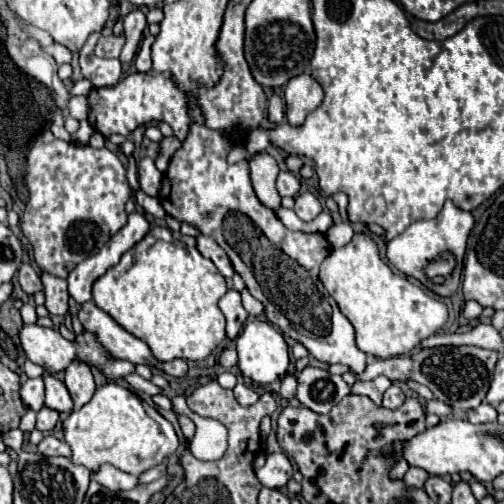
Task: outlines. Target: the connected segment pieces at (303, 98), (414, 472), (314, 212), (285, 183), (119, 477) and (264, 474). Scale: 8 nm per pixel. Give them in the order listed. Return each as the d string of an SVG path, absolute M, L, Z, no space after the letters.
M300 74L286 84L284 100L288 124L300 126L304 124L306 114L320 106L320 102L324 100L324 90L310 74Z
M414 466L404 476L404 482L408 486L414 486L414 488L422 488L426 480L428 480L428 472L426 470L420 470L420 468L414 468Z
M300 192L296 196L296 206L294 212L302 218L302 220L314 220L320 212L322 212L322 204L318 200L318 196L314 196L312 192Z
M280 172L276 180L276 188L280 196L296 196L300 190L300 182L292 172Z
M104 464L96 474L92 474L92 478L110 490L132 490L132 486L140 484L138 476L126 474L110 464Z
M284 452L266 454L266 464L260 470L256 470L256 478L266 488L284 488L292 474L294 468Z

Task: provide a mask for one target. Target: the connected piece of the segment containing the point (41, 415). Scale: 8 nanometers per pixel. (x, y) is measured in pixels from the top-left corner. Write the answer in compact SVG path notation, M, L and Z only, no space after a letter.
M42 408L42 410L38 412L36 430L40 430L40 432L50 432L50 430L54 428L54 424L58 422L58 418L60 418L60 414L58 414L56 410L52 410L52 408Z

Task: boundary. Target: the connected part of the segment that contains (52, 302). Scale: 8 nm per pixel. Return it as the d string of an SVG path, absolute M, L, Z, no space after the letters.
M42 272L40 274L42 284L44 284L44 294L46 294L46 308L54 316L64 316L68 312L68 283L64 278L56 278L54 274Z

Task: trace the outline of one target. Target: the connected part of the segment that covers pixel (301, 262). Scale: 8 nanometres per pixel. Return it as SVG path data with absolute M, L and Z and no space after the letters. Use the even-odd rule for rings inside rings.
M194 98L190 110L194 122L182 148L176 150L170 160L168 178L164 174L160 204L172 218L192 224L202 234L212 236L220 244L220 248L224 248L234 270L246 282L250 294L264 304L266 318L276 324L286 336L304 344L308 352L320 362L346 364L352 372L362 372L366 368L366 354L356 346L354 328L350 320L340 312L338 304L330 300L330 294L318 280L318 266L332 250L330 242L320 232L306 234L288 230L276 218L276 214L256 198L248 176L248 162L226 162L230 148L238 144L238 136L230 132L224 134L210 130L204 124L202 112L194 104ZM232 214L236 218L236 226L234 230L230 230L228 242L224 232L226 222L228 218L232 218ZM242 218L248 218L248 222ZM274 250L286 256L272 256Z

